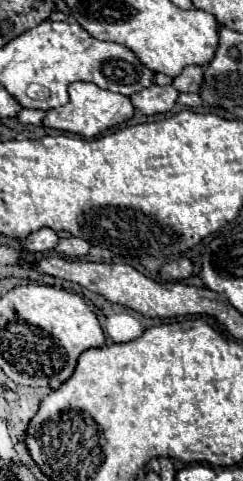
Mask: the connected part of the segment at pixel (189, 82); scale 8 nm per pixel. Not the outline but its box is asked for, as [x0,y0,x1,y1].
[172,65,204,93]

